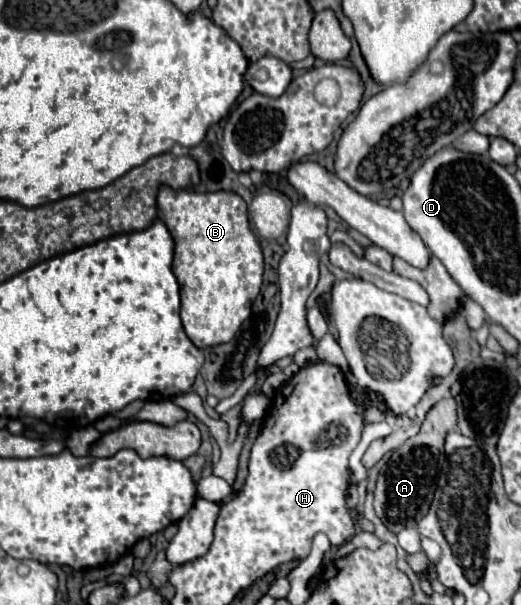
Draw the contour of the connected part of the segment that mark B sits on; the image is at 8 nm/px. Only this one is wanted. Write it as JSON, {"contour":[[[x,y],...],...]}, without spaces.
{"contour":[[[160,187],[158,209],[176,243],[172,271],[180,285],[180,301],[182,301],[180,317],[188,339],[200,349],[230,343],[240,325],[250,317],[252,303],[260,293],[262,275],[264,275],[262,249],[258,245],[256,235],[250,229],[244,199],[230,191],[194,193],[186,189],[176,191],[170,187]]]}

